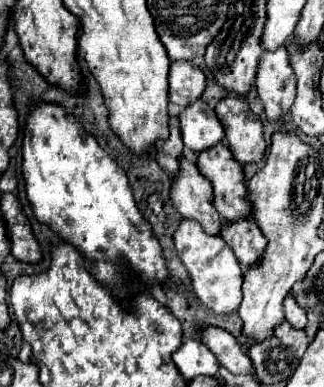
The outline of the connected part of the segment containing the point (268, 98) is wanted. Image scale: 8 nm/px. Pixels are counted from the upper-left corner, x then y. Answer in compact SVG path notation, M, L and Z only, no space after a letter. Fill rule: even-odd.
M284 47L262 53L256 75L256 91L270 123L286 117L296 99L296 77Z

